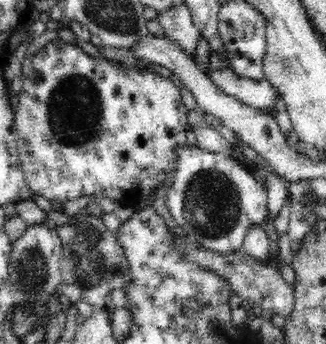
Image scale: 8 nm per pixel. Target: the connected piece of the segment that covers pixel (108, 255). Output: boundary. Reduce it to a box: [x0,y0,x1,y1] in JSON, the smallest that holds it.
[55,209,131,309]

